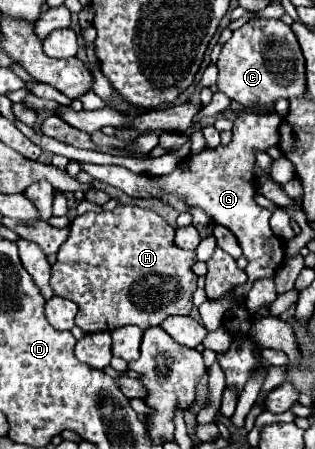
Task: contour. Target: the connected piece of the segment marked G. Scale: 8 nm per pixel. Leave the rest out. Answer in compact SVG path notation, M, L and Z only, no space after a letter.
M243 111L233 121L233 141L227 147L215 147L215 149L203 149L199 155L189 157L189 169L181 171L175 169L167 177L147 177L131 173L125 167L117 165L91 165L79 161L81 169L89 173L93 179L111 183L113 187L119 187L129 197L161 197L177 211L187 211L189 207L203 209L215 223L227 227L237 237L243 255L249 259L249 265L245 269L249 281L237 289L237 293L247 293L253 287L253 281L259 277L273 277L275 269L281 265L285 257L283 241L277 239L269 227L271 211L265 207L259 207L253 199L255 195L255 175L253 175L253 163L255 163L255 149L263 151L271 145L277 145L277 133L279 133L281 117L273 113L257 113L257 111Z

